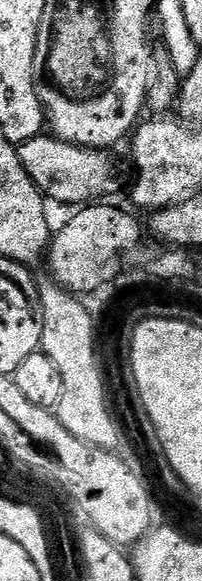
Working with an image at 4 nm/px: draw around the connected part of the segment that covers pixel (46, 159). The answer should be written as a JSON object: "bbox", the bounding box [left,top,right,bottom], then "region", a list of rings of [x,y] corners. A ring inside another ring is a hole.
{"bbox":[18,135,115,207],"region":[[[40,135],[18,146],[20,163],[43,196],[63,205],[83,207],[98,202],[106,193],[115,189],[115,177],[111,174],[111,153],[98,149],[81,149],[77,145],[65,145],[51,135]]]}

